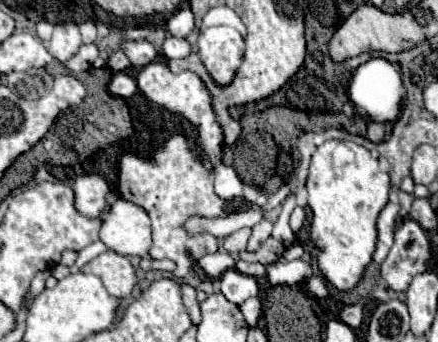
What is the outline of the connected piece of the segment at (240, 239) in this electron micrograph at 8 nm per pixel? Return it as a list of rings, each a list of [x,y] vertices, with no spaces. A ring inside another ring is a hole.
[[[241,228],[241,230],[233,232],[233,234],[229,234],[227,238],[223,238],[221,240],[221,246],[223,246],[225,252],[237,254],[239,250],[245,250],[249,236],[251,236],[251,228]]]

